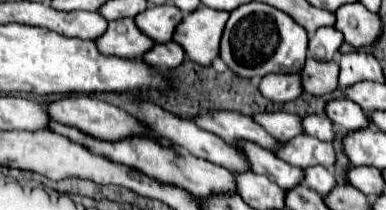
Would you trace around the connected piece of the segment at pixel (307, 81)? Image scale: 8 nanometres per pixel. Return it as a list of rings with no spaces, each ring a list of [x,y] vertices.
[[[306,59],[306,65],[300,77],[302,77],[304,93],[310,93],[310,95],[332,93],[338,87],[338,63]]]

